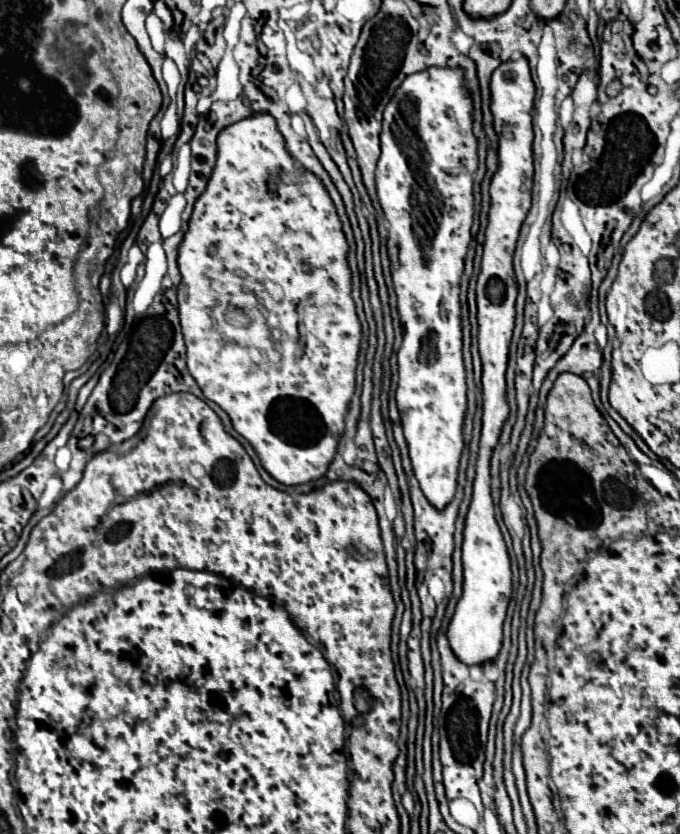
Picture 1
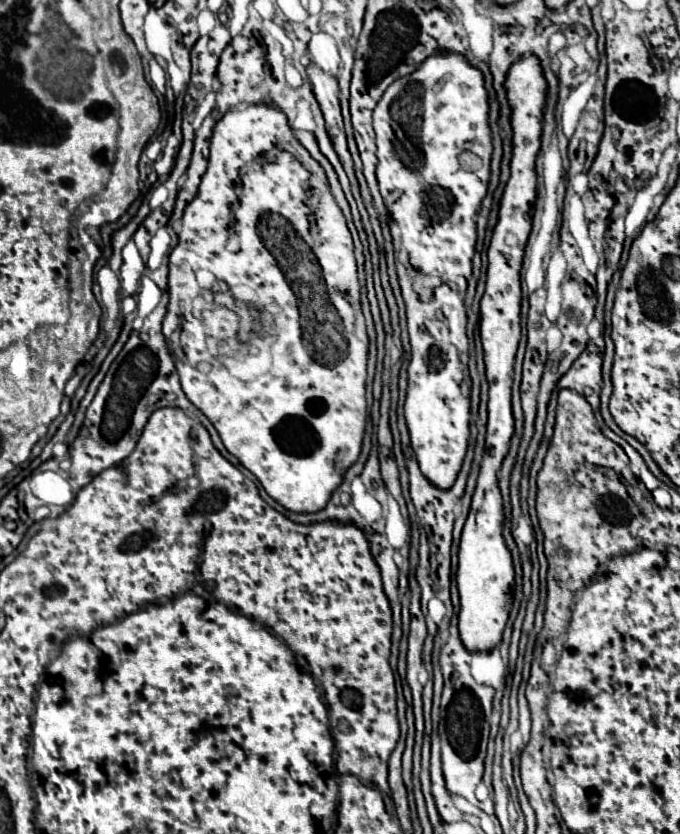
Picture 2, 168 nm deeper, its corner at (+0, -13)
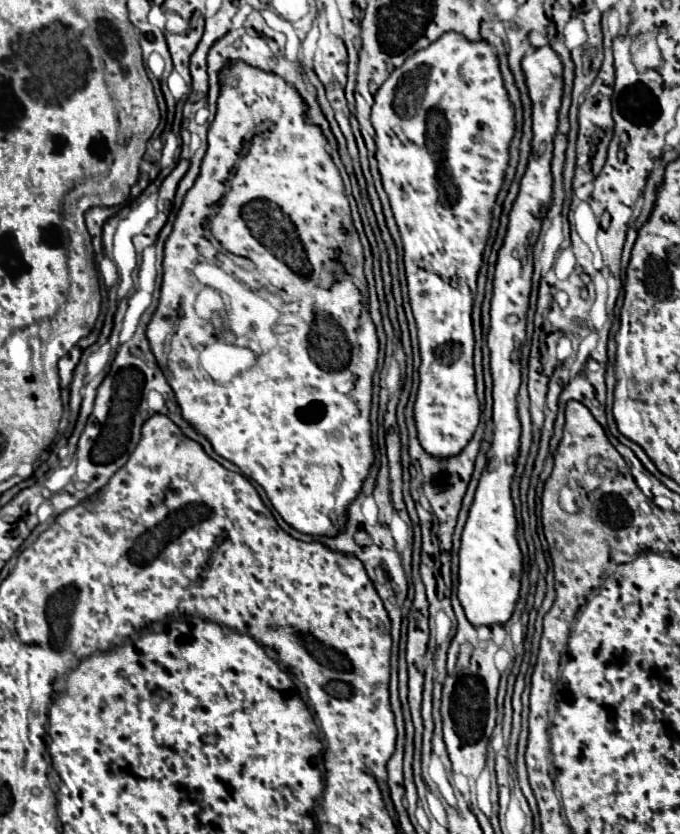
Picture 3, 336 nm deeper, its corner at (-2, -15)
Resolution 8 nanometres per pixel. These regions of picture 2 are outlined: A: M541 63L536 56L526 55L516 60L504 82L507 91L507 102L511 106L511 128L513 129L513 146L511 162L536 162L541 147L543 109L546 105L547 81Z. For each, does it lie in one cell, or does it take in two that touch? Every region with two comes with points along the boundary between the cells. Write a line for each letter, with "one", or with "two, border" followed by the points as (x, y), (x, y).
A: one

